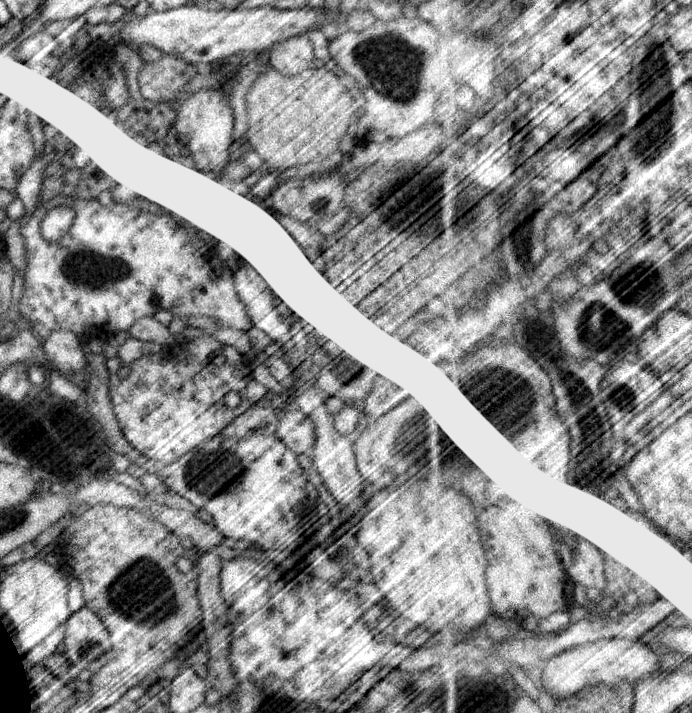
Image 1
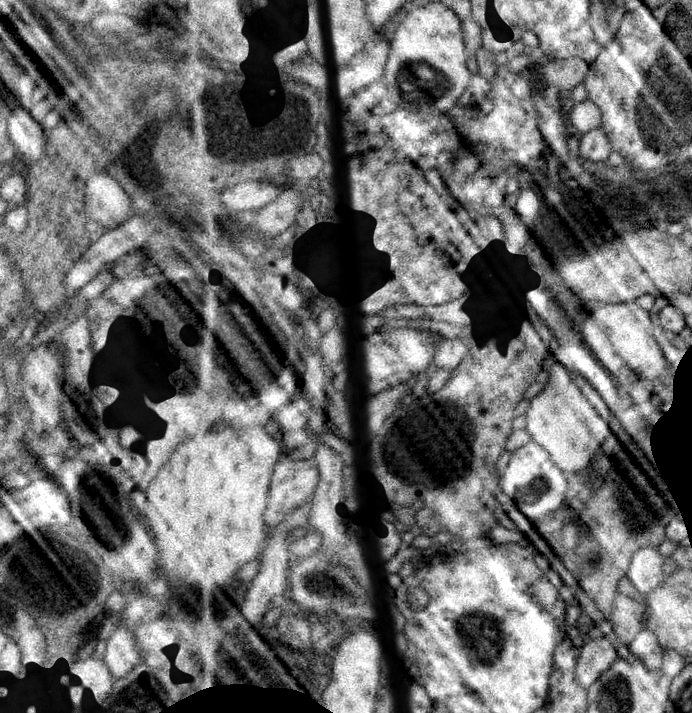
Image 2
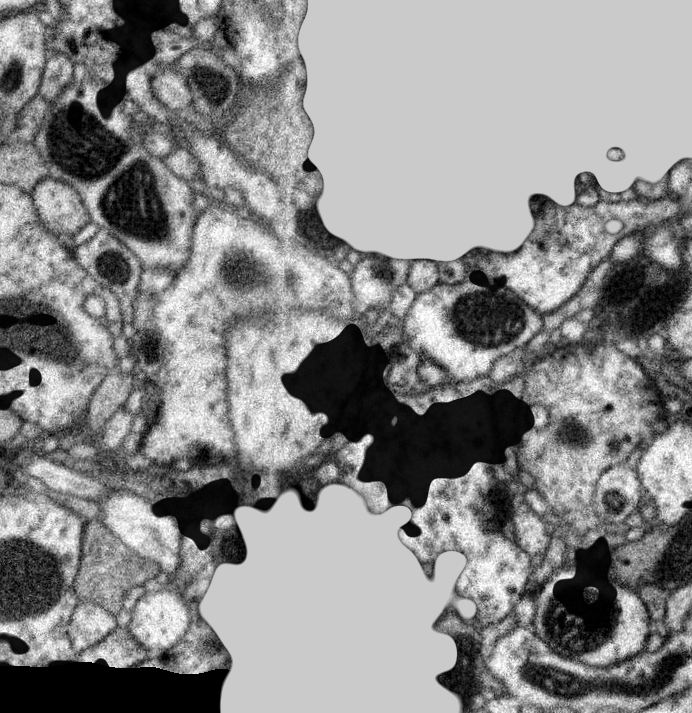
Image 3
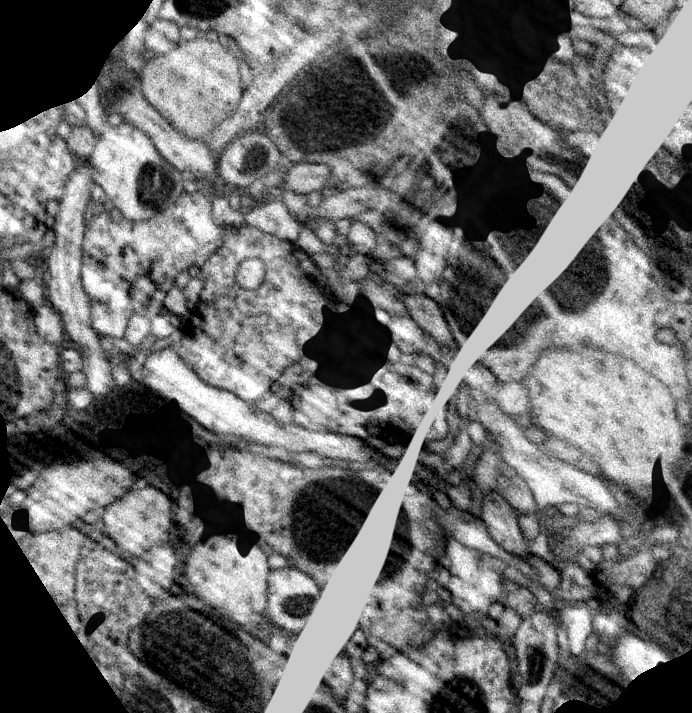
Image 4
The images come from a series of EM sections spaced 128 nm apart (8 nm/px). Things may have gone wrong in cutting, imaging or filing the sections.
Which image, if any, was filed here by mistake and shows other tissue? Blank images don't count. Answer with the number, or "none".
none

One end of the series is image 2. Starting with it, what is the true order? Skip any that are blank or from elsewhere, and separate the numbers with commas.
2, 4, 1, 3

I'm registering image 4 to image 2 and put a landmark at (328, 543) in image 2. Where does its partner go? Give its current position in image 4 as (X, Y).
(562, 525)

